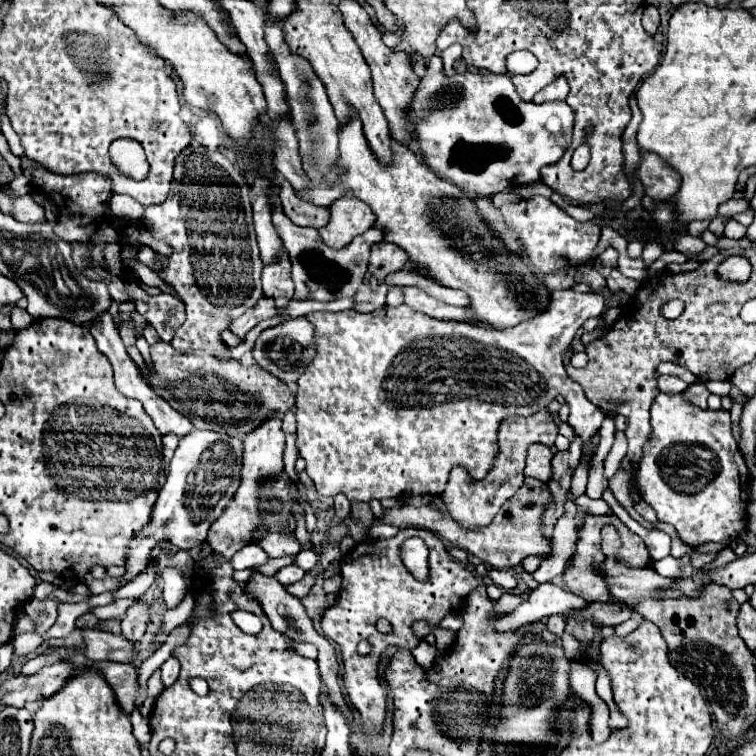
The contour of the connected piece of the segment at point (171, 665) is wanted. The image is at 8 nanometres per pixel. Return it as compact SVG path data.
M170 656L164 664L162 664L162 682L164 682L164 686L170 686L172 682L176 682L176 678L178 678L178 672L180 672L180 662L176 662L176 658L174 656Z

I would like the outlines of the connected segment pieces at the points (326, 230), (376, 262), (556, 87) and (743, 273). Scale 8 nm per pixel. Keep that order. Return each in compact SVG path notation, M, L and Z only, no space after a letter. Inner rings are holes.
M342 196L336 202L332 202L328 210L330 210L330 222L318 232L324 244L330 248L342 248L354 236L368 230L376 220L368 204L364 204L356 196Z
M380 242L380 244L374 244L370 250L372 250L372 254L370 254L370 266L368 266L368 270L378 280L378 284L382 284L384 278L390 272L402 270L406 266L408 256L396 244Z
M558 76L552 84L548 84L546 88L542 88L536 96L534 96L534 104L542 104L542 102L550 102L550 100L566 100L568 96L568 82Z
M728 256L720 266L718 266L718 274L724 280L738 280L744 282L750 276L750 264L746 258L742 256Z

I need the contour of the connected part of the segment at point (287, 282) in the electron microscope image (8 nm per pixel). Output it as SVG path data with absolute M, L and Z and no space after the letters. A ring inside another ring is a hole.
M286 250L280 252L276 262L264 266L262 286L264 286L264 294L274 298L278 308L284 308L292 300L294 282L290 278L290 258Z

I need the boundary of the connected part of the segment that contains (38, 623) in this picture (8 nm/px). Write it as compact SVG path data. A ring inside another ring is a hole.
M32 598L28 600L28 604L24 604L26 616L34 622L36 634L44 634L52 628L52 624L56 622L56 606L58 606L56 598L46 598L46 600Z

